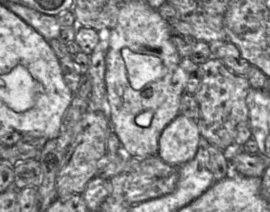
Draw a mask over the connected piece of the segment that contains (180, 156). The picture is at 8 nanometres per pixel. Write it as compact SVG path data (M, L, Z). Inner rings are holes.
M178 114L161 133L157 155L164 162L179 167L195 157L200 141L197 121Z

